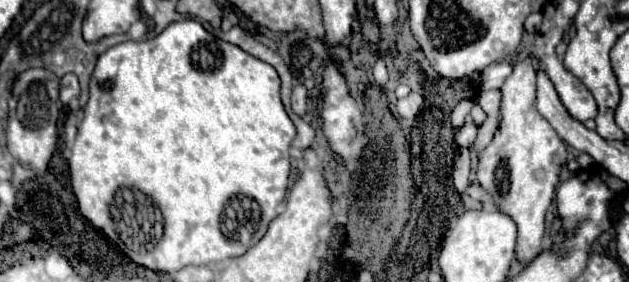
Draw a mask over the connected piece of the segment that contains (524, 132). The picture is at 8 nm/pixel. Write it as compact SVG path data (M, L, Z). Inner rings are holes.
M530 58L520 60L514 64L512 74L500 88L502 102L500 102L500 126L494 134L494 140L478 154L478 182L496 198L496 210L512 216L518 226L518 244L516 254L522 264L528 264L542 252L542 236L544 236L544 214L554 200L556 186L560 184L560 170L566 162L566 144L560 140L556 130L540 116L536 110L536 68Z

